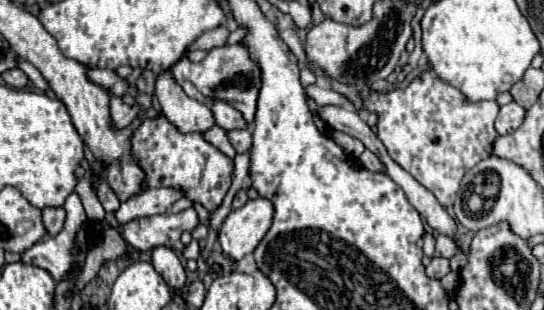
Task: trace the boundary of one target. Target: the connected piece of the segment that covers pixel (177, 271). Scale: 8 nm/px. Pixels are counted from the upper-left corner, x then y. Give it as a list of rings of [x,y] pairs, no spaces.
[[[168,246],[152,248],[152,266],[154,270],[178,292],[186,284],[186,272],[180,258]]]

